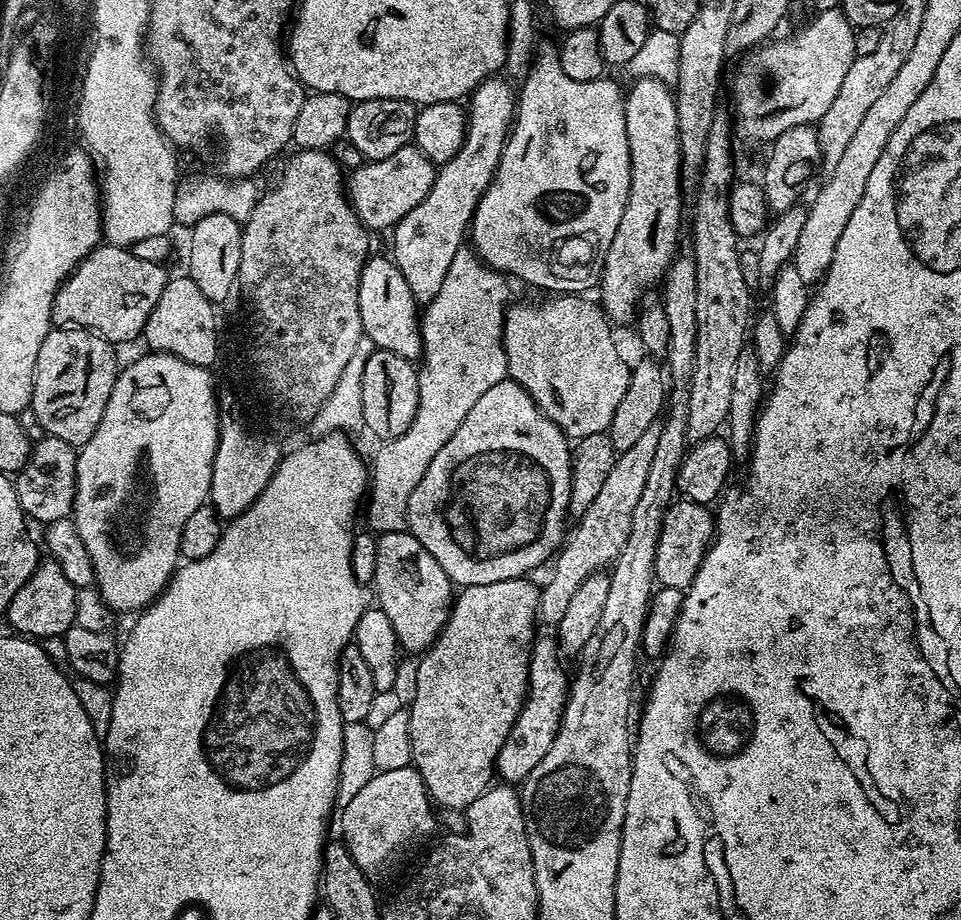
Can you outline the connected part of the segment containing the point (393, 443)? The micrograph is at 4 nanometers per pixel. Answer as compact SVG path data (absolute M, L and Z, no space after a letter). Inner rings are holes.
M462 246L458 254L454 254L454 262L450 262L450 270L446 270L446 278L438 294L423 309L420 333L424 339L424 351L418 364L418 410L414 414L414 422L410 422L410 430L406 430L406 434L398 434L398 438L381 443L372 464L370 460L370 491L366 504L368 500L367 527L373 533L407 529L410 494L414 494L414 486L422 482L422 474L426 474L430 462L434 462L434 454L454 438L454 430L462 426L462 418L470 414L474 402L478 402L490 386L498 386L498 382L508 376L504 349L504 313L510 304L507 283L509 281L503 272L495 272L471 247Z

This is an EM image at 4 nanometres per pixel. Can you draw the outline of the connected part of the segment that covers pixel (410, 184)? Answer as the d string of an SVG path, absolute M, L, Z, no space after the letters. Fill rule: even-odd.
M415 143L402 146L402 150L394 150L390 158L370 160L361 165L347 181L346 191L356 217L369 230L395 228L398 221L406 218L406 214L410 214L410 210L414 210L414 206L418 206L418 202L430 194L437 170L437 165L432 164L426 154L418 151Z

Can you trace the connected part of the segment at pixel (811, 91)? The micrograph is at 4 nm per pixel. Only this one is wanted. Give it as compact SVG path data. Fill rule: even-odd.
M839 7L825 12L817 11L812 21L797 36L789 40L773 39L759 48L741 55L736 68L736 77L732 80L732 96L736 99L736 116L734 115L734 136L744 144L756 144L761 140L764 146L771 145L786 130L803 124L815 125L830 110L830 102L838 98L838 89L842 87L842 78L850 71L850 66L857 58L857 29L844 16Z

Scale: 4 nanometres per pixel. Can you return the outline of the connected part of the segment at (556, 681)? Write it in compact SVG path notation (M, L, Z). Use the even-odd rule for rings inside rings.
M541 635L533 643L532 657L528 663L528 694L524 697L524 709L518 714L502 750L498 750L495 775L509 785L519 785L528 777L530 770L546 758L546 750L558 734L562 722L564 704L568 700L570 687L569 673L564 673L565 661L558 655L558 644L555 639Z

